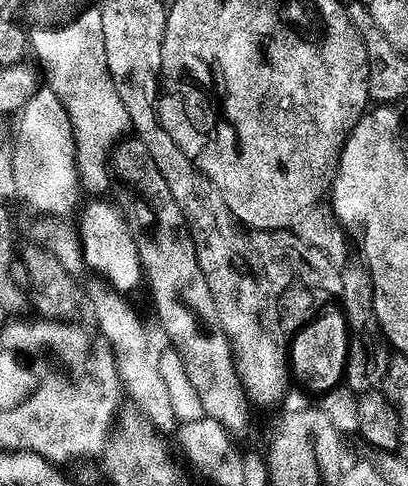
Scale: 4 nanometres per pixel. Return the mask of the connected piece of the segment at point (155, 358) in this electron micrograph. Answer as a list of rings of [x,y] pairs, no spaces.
[[[95,278],[85,284],[85,300],[91,303],[91,312],[95,315],[94,327],[98,335],[106,340],[113,350],[113,358],[117,366],[119,383],[132,405],[143,412],[158,432],[171,434],[176,431],[177,419],[172,401],[169,399],[168,387],[161,376],[161,354],[169,348],[162,333],[154,327],[146,328],[135,308],[126,300],[122,291],[116,290],[102,279]]]

